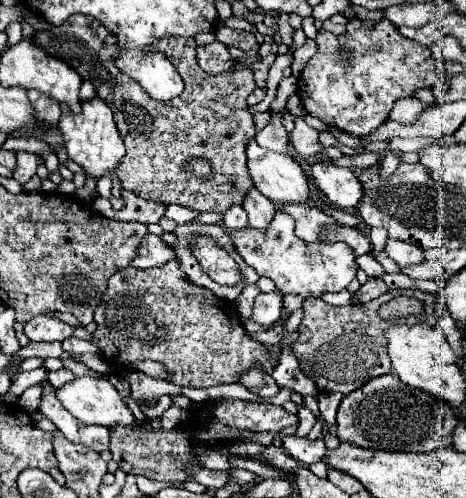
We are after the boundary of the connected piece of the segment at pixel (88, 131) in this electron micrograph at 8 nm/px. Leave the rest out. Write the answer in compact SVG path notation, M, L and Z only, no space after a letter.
M100 97L86 99L82 103L82 113L80 115L74 115L68 107L64 107L58 127L64 135L64 147L68 151L68 157L74 163L82 165L86 169L86 173L92 175L92 177L106 175L126 155L126 149L124 149L124 143L122 143L122 137L120 137L118 129L116 129L112 111L104 101L100 101Z

